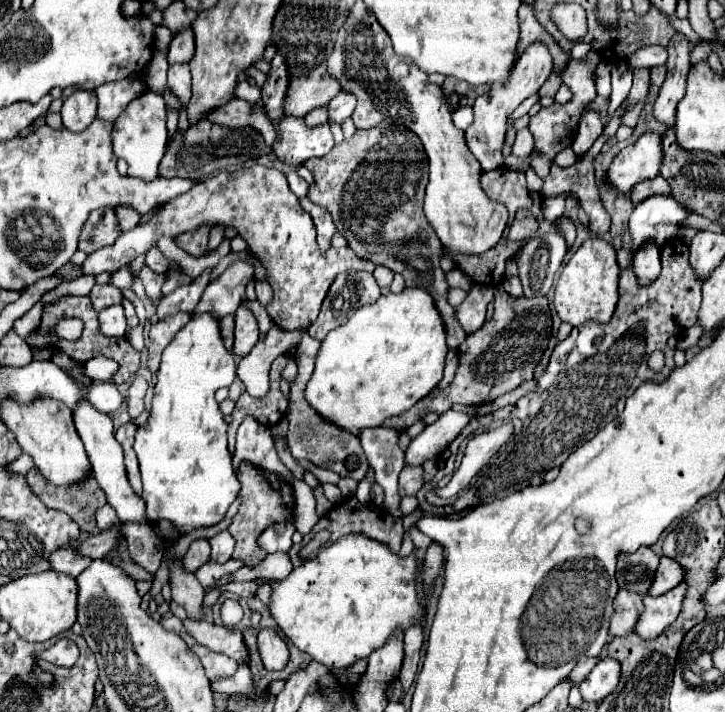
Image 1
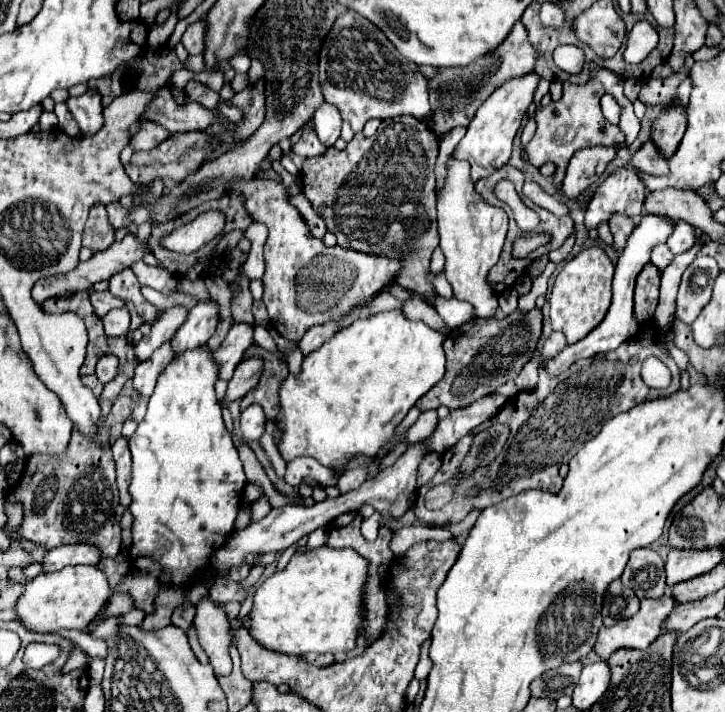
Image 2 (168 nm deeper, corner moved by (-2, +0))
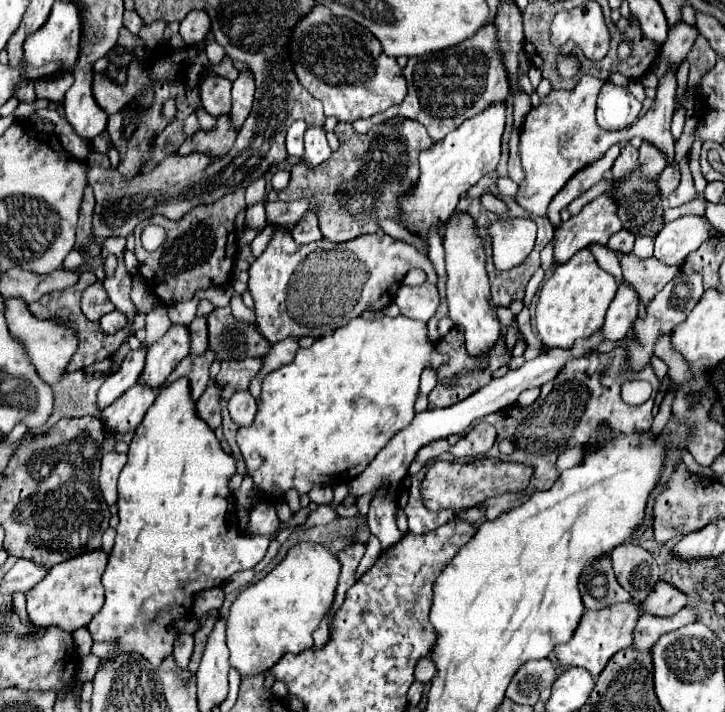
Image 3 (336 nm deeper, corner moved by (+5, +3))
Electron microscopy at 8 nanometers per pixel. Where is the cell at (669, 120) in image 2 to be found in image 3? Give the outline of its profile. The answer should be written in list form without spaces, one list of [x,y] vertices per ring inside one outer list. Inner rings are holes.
[[[645,140],[641,142],[641,148],[639,148],[639,160],[641,160],[641,168],[635,170],[631,176],[623,178],[619,182],[619,190],[613,190],[613,196],[619,204],[619,216],[621,216],[623,228],[631,230],[635,236],[655,236],[663,224],[663,202],[651,180],[665,168],[667,160],[661,150],[657,150],[653,144]]]

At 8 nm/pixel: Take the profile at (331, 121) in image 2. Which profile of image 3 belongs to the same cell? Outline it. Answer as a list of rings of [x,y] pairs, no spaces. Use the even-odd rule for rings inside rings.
[[[309,126],[305,130],[305,156],[303,162],[307,166],[317,166],[321,162],[325,162],[331,156],[331,148],[327,144],[327,136],[325,136],[325,128],[317,128],[317,126]]]

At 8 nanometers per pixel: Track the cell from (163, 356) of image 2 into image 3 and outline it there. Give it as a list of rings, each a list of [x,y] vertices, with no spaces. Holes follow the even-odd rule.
[[[141,382],[129,392],[123,392],[109,408],[103,410],[103,422],[109,434],[125,434],[127,430],[135,430],[141,418],[145,416],[147,408],[155,400],[155,390],[145,388]]]

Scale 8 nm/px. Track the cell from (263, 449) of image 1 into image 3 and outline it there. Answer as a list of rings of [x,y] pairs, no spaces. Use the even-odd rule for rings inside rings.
[[[237,392],[229,400],[229,414],[231,414],[231,420],[237,426],[253,424],[255,414],[257,414],[257,402],[255,402],[255,398],[249,392]]]

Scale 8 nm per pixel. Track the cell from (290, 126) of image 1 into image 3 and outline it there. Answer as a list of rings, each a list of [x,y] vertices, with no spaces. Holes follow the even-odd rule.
[[[297,120],[289,126],[287,130],[287,154],[301,158],[305,154],[305,146],[303,146],[303,132],[305,132],[307,124],[303,120]]]

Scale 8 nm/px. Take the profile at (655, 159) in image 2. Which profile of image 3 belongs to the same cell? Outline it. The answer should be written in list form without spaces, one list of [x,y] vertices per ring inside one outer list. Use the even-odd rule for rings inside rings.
[[[629,142],[623,146],[619,158],[615,160],[611,172],[615,178],[621,178],[621,176],[629,176],[629,172],[633,172],[633,168],[637,168],[639,164],[639,152],[637,148],[633,148]]]

